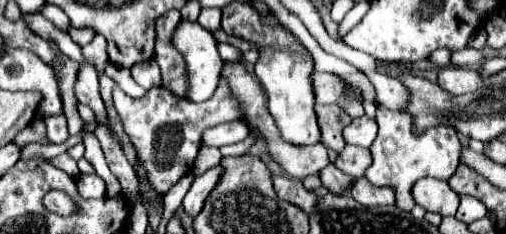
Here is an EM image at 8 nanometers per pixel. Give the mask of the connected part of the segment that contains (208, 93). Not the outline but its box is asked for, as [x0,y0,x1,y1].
[175,21,223,101]

